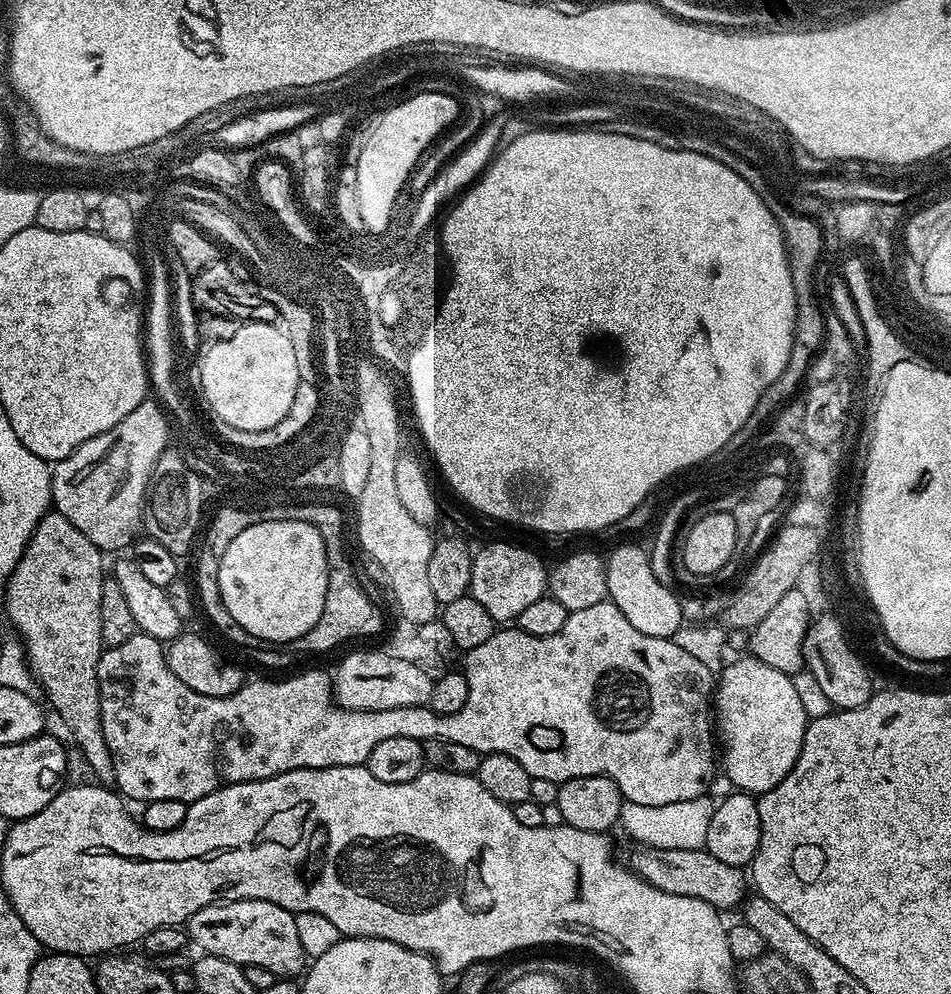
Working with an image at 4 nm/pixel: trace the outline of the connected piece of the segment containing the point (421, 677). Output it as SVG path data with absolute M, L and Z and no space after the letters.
M381 650L352 652L334 671L332 691L341 708L355 712L398 710L427 705L430 676L402 658L390 658Z

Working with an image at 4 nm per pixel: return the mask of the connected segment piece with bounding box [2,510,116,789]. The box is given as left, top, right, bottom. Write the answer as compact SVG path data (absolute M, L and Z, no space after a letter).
M49 510L38 522L22 558L8 576L8 584L2 589L4 612L17 632L23 645L24 655L28 657L28 668L33 674L38 688L48 699L47 707L56 711L58 719L64 723L66 731L72 735L75 747L84 756L95 783L105 788L116 788L114 762L106 746L100 721L100 691L98 690L98 662L104 648L102 638L102 586L106 579L105 553L100 551L78 526L55 510Z

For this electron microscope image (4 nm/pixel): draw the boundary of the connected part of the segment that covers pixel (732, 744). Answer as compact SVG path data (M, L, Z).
M751 654L744 655L741 660L736 660L733 664L731 662L725 663L719 673L718 683L714 688L714 724L718 729L719 743L722 745L722 772L723 775L724 772L728 775L728 780L732 783L731 787L749 794L763 794L774 790L774 786L778 786L778 782L782 782L782 778L786 778L786 774L790 774L794 762L798 762L798 754L802 750L802 742L808 729L809 719L806 710L802 710L802 702L798 699L797 692L794 691L794 682L789 673L782 670L774 670L774 666L766 666L766 662L756 659Z

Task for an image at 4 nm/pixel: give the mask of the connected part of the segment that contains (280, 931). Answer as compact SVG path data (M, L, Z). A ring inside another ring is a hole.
M226 900L211 904L186 921L186 936L200 947L201 953L218 958L226 958L241 966L266 966L277 978L296 978L305 971L306 957L302 950L302 942L298 940L298 926L293 913L287 912L274 902L261 900Z

